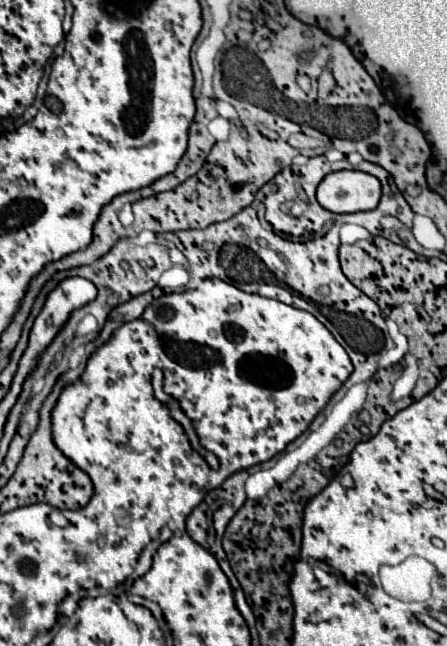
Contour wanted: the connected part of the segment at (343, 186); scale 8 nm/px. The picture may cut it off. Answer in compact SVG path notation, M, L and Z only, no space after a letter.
M334 171L322 179L316 197L318 203L332 213L370 211L380 203L382 183L370 173Z

